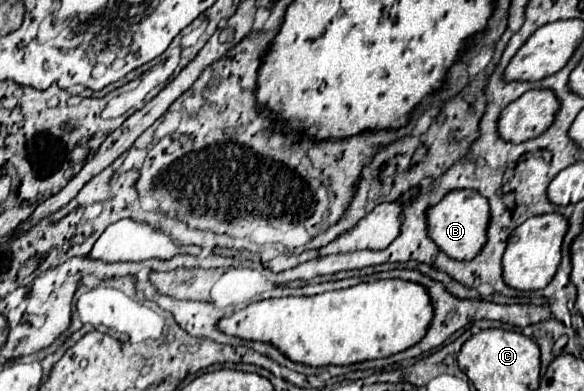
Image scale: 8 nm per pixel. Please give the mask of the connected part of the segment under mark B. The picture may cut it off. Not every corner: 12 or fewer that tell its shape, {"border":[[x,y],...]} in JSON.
{"border":[[471,189],[427,213],[431,239],[457,261],[487,243],[489,201]]}

